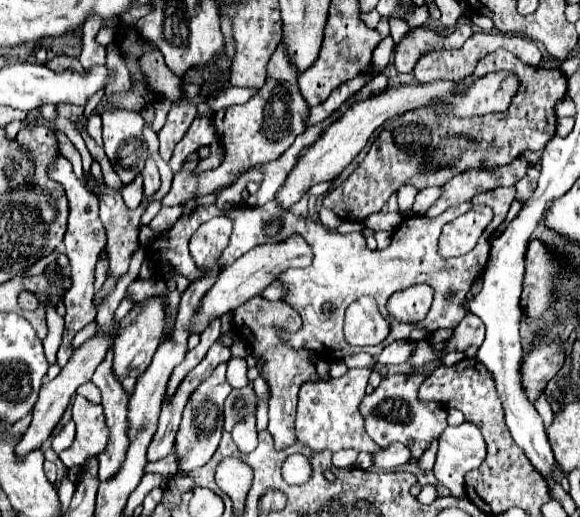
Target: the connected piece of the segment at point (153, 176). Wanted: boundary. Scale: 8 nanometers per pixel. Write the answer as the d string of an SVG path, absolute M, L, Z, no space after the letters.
M148 157L148 161L146 161L142 179L144 179L144 195L152 195L160 187L160 173L158 173L156 161L152 157Z

